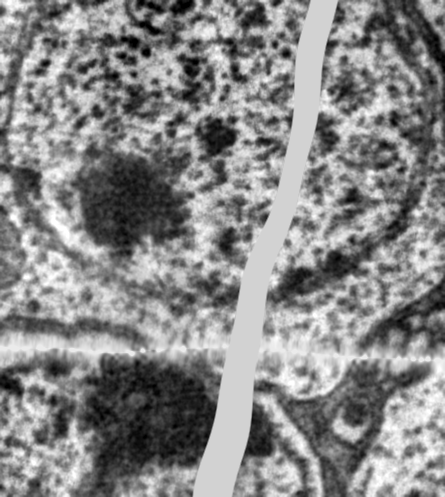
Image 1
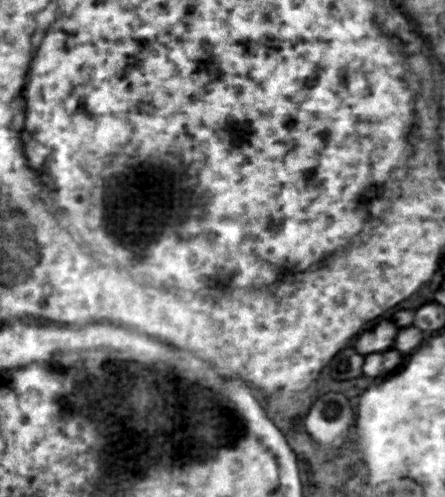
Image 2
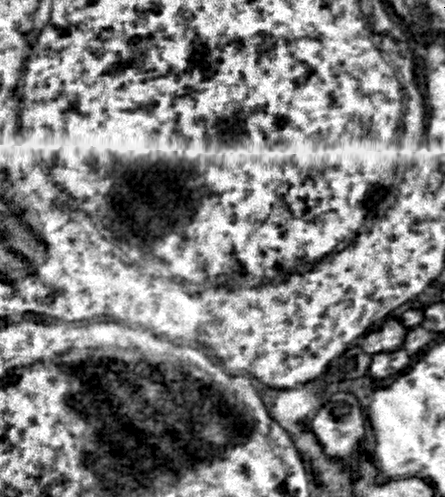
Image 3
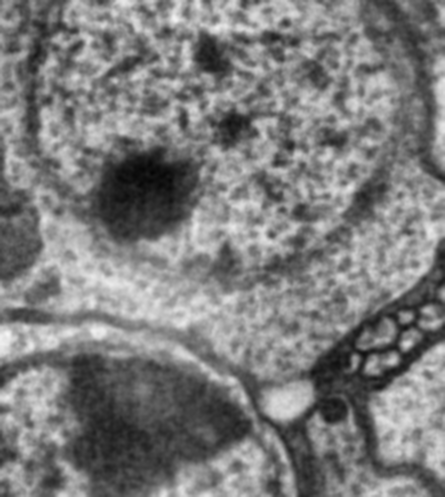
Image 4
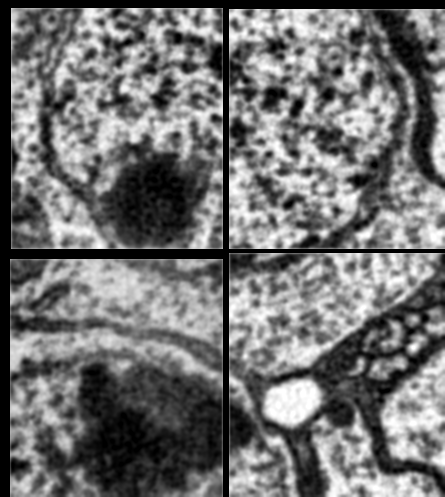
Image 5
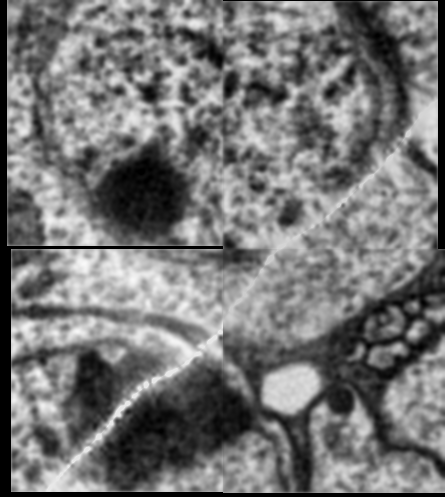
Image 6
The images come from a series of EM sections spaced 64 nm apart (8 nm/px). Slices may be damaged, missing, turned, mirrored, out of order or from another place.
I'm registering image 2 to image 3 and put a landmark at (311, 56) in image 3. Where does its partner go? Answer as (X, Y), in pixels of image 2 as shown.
(318, 57)

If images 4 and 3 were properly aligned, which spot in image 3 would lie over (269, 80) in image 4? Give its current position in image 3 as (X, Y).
(262, 79)

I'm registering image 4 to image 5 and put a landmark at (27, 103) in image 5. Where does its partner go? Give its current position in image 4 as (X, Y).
(16, 95)

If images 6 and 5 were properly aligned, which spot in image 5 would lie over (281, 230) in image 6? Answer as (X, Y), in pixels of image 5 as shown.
(298, 232)

